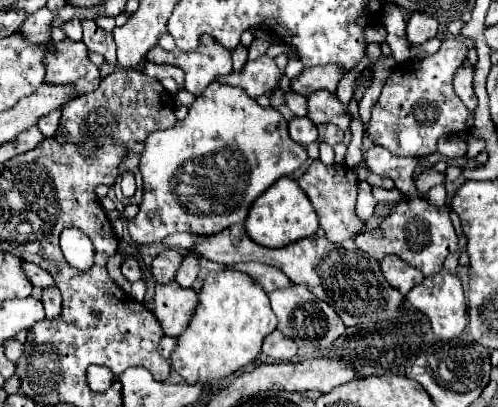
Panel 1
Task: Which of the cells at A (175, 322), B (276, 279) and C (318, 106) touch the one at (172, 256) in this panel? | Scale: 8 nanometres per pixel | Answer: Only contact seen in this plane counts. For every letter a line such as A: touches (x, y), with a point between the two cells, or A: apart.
A: touches (165, 283)
B: apart
C: apart

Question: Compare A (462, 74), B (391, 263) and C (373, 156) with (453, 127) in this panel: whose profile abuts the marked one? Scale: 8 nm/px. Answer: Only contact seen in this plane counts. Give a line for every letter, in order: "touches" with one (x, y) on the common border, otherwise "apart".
A: touches (454, 90)
B: apart
C: touches (394, 154)

